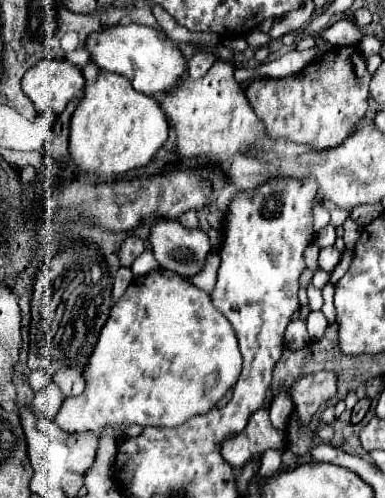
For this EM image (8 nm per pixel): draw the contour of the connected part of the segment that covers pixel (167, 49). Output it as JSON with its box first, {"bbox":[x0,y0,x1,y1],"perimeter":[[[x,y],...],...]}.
{"bbox":[85,24,185,94],"perimeter":[[[119,24],[109,26],[99,32],[89,34],[85,48],[91,56],[91,62],[105,72],[117,72],[131,80],[133,88],[143,94],[167,92],[171,90],[185,72],[185,58],[179,48],[165,36],[165,32],[141,26],[141,24]]]}

